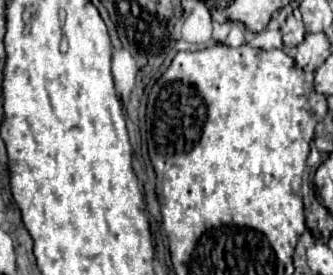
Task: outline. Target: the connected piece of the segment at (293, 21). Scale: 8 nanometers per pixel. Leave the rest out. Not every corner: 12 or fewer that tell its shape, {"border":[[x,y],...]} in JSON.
{"border":[[288,16],[280,26],[286,48],[304,40],[304,24]]}

